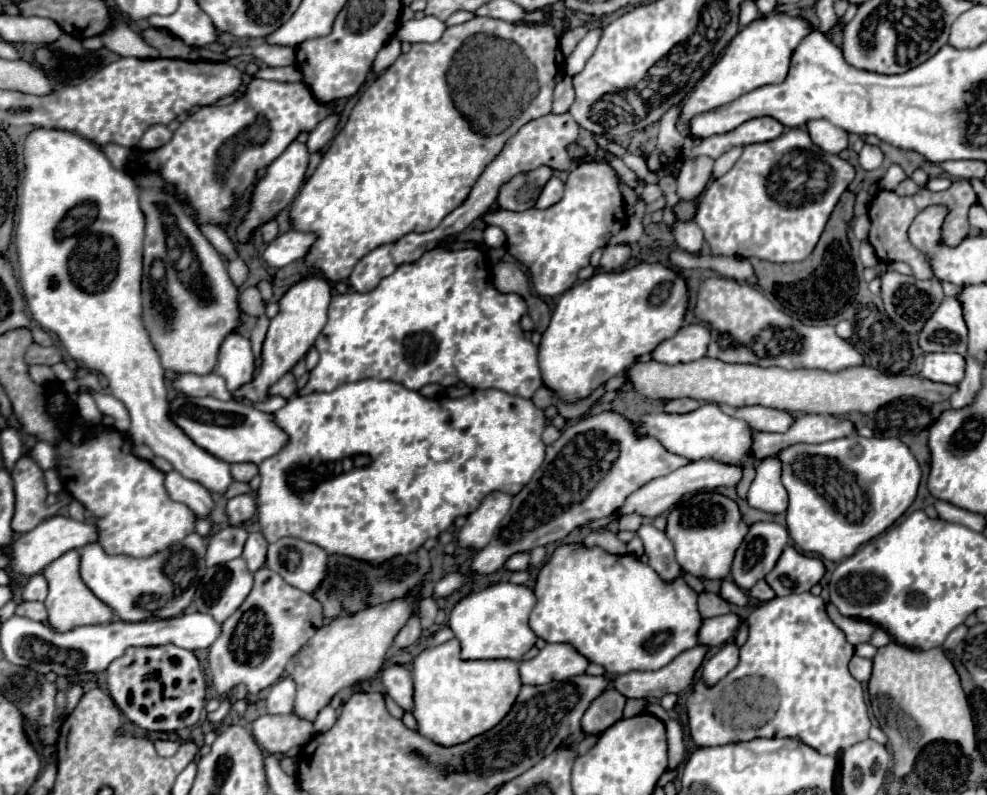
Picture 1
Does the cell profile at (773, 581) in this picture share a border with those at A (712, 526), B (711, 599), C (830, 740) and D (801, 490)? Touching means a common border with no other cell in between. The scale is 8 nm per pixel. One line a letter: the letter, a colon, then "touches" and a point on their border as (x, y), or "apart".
A: apart
B: apart
C: touches (792, 593)
D: touches (808, 553)

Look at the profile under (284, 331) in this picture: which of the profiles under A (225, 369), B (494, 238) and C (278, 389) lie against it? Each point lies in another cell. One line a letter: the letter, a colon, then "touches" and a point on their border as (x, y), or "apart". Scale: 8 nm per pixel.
A: touches (244, 385)
B: apart
C: touches (276, 381)

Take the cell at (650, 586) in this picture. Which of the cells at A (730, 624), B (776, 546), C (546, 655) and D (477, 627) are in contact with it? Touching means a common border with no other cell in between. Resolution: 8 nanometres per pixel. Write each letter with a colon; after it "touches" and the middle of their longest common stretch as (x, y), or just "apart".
A: touches (697, 631)
B: apart
C: touches (573, 647)
D: touches (531, 612)

